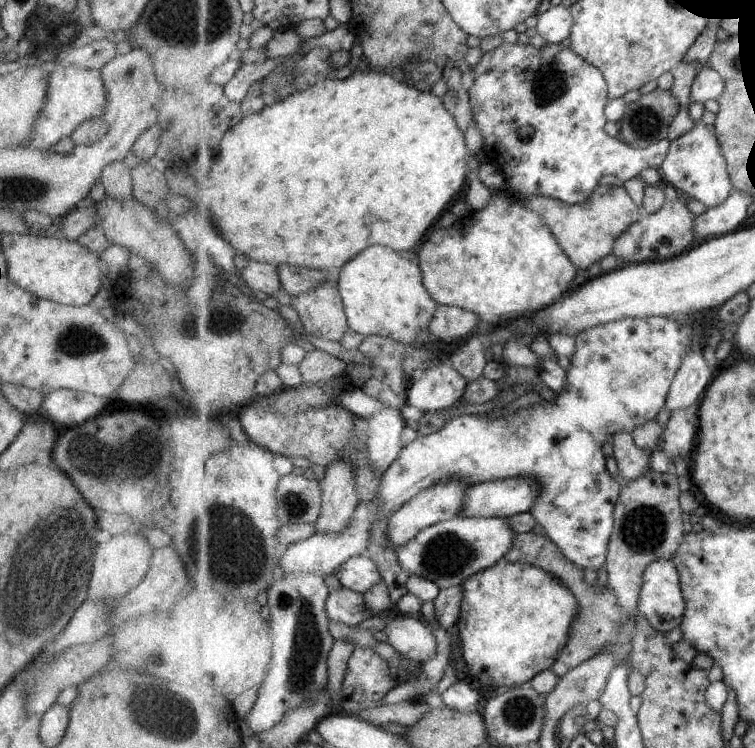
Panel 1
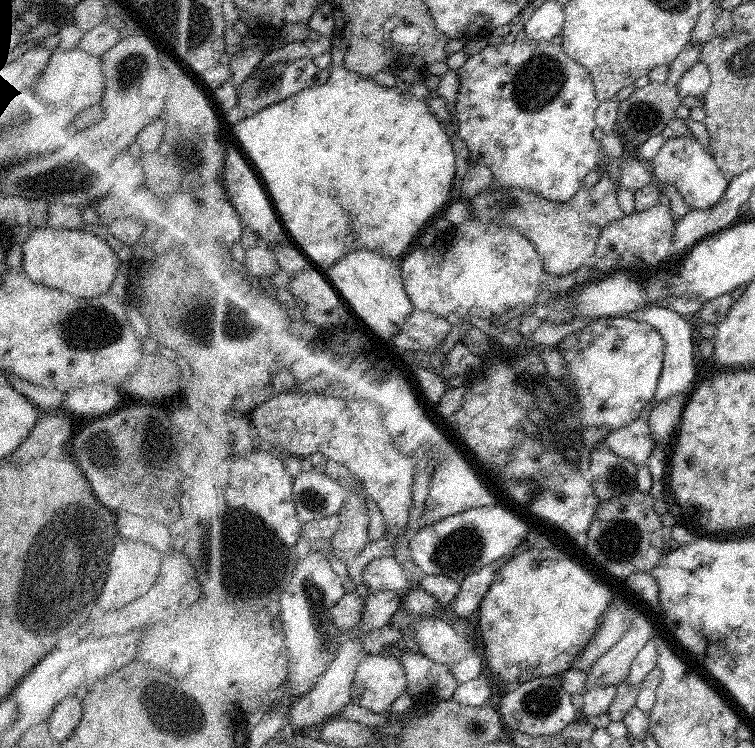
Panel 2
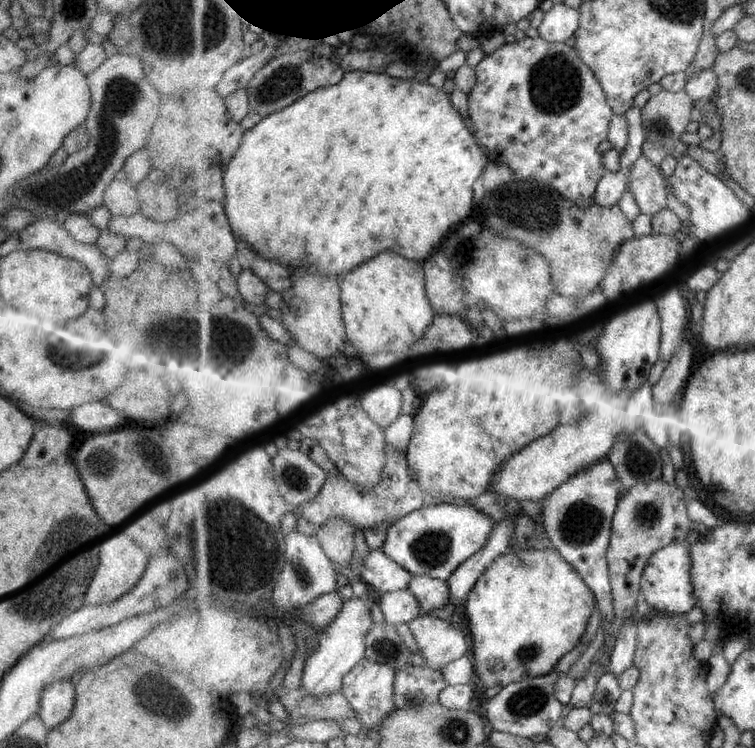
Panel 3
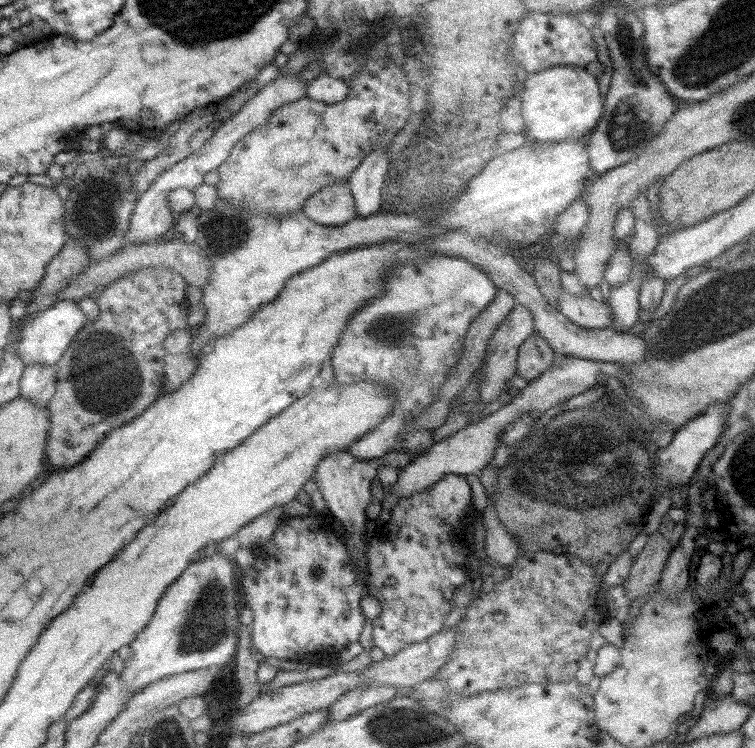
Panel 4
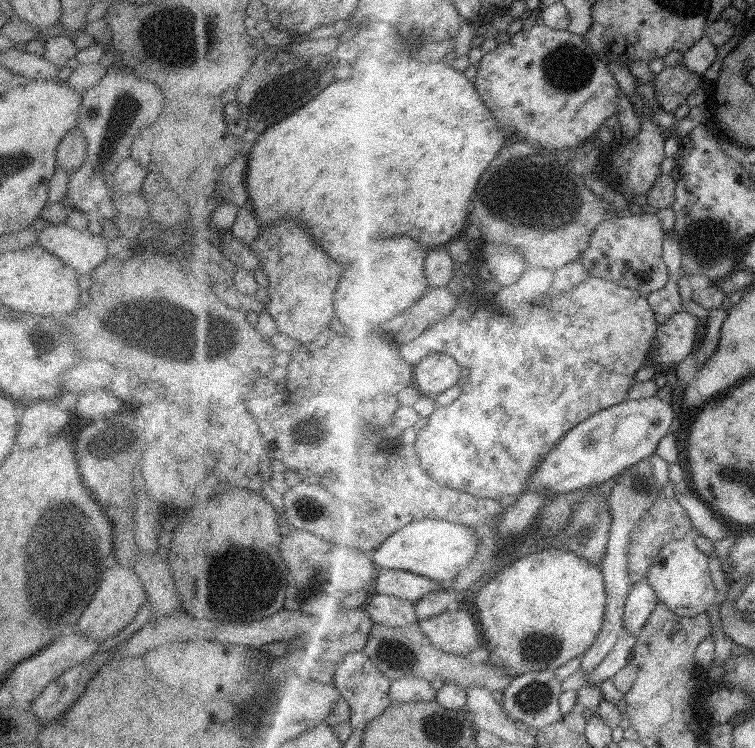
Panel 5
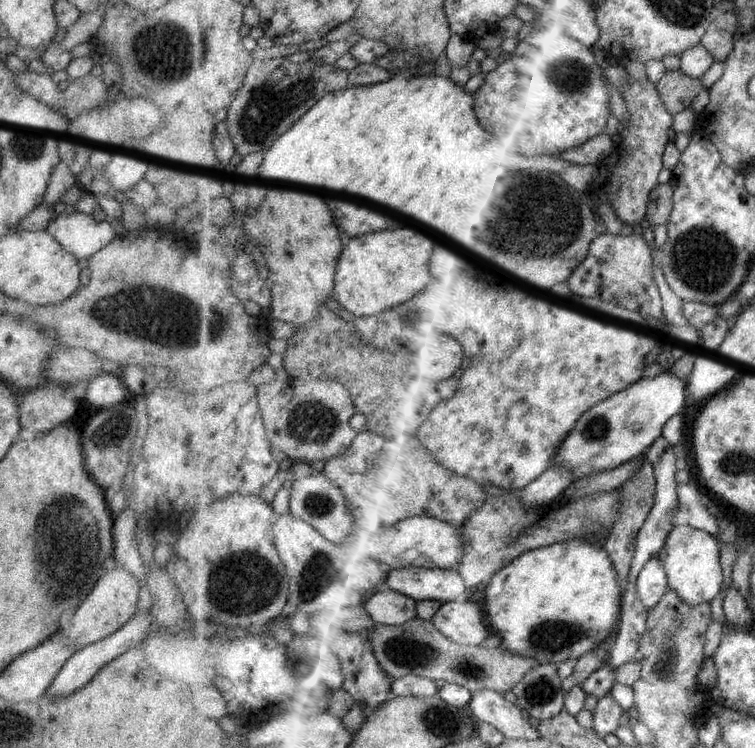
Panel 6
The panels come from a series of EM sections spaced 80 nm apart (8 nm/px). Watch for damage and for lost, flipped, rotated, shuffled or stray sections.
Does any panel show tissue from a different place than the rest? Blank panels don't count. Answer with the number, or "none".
4

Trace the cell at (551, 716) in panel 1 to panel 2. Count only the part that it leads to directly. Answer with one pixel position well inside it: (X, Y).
(627, 538)

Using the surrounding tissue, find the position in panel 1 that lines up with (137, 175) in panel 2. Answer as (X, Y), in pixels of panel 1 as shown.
(130, 192)

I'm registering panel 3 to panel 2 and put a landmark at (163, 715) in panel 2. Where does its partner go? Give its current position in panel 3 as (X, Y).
(155, 709)

